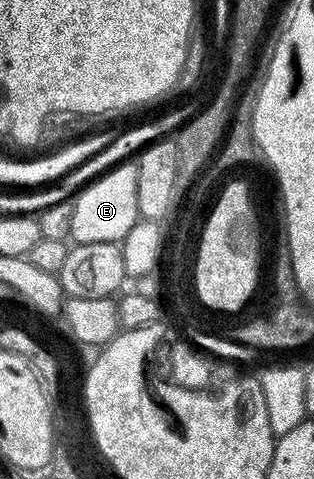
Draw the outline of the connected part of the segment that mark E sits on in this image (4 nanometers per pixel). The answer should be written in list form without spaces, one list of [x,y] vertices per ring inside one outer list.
[[[132,161],[122,163],[105,171],[75,196],[70,229],[76,243],[120,243],[140,219],[136,164]]]

